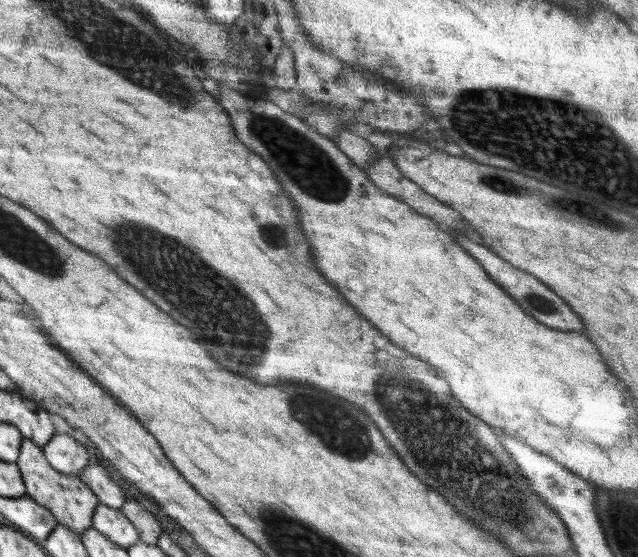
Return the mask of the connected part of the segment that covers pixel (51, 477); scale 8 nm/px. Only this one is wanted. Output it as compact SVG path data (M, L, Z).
M25 439L21 441L16 464L26 482L26 495L35 499L45 509L49 509L55 515L58 523L67 525L67 529L73 530L73 533L80 536L83 535L83 531L92 527L94 513L101 502L98 500L98 496L78 476L59 473L47 461L45 451L33 441Z

